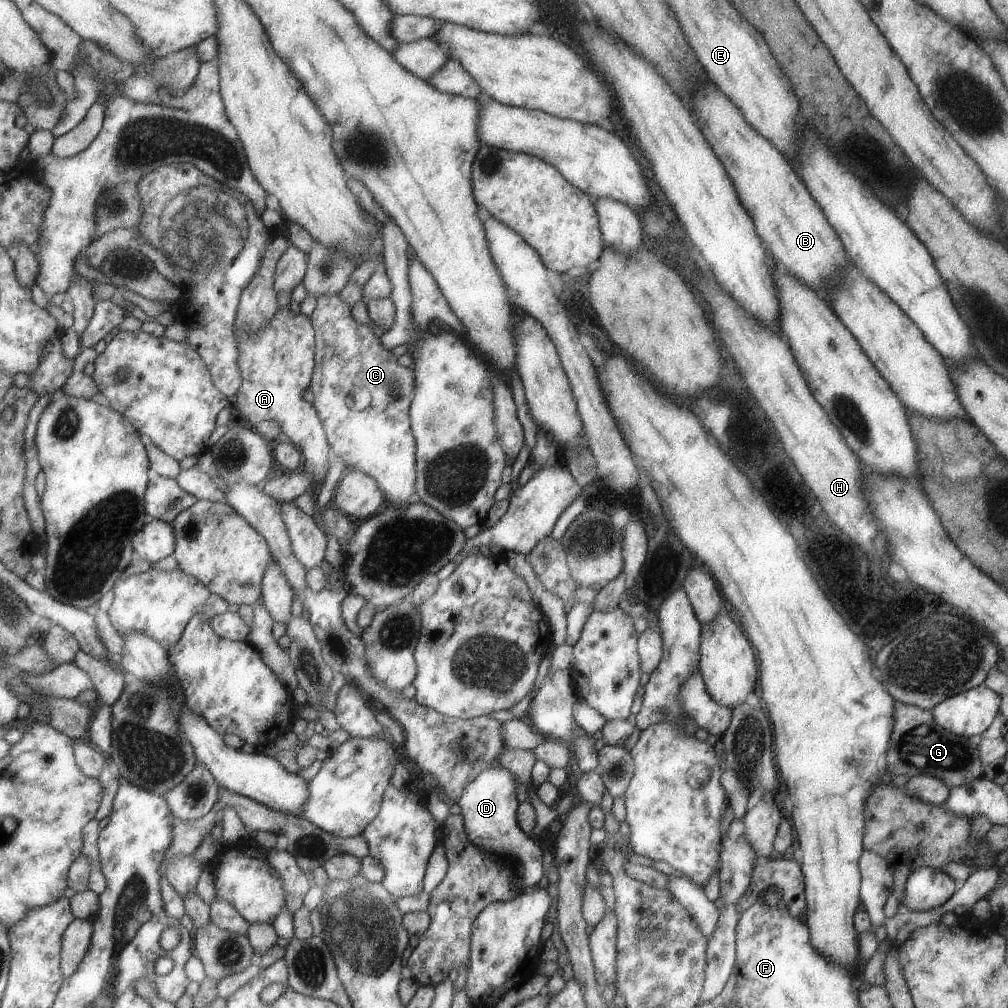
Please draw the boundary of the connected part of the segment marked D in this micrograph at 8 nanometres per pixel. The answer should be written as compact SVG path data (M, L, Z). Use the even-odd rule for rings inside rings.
M484 768L466 785L456 803L459 805L461 816L464 817L464 829L469 842L507 864L512 870L512 888L525 891L543 883L546 874L538 844L517 824L516 808L519 802L515 781L517 778L506 768Z

